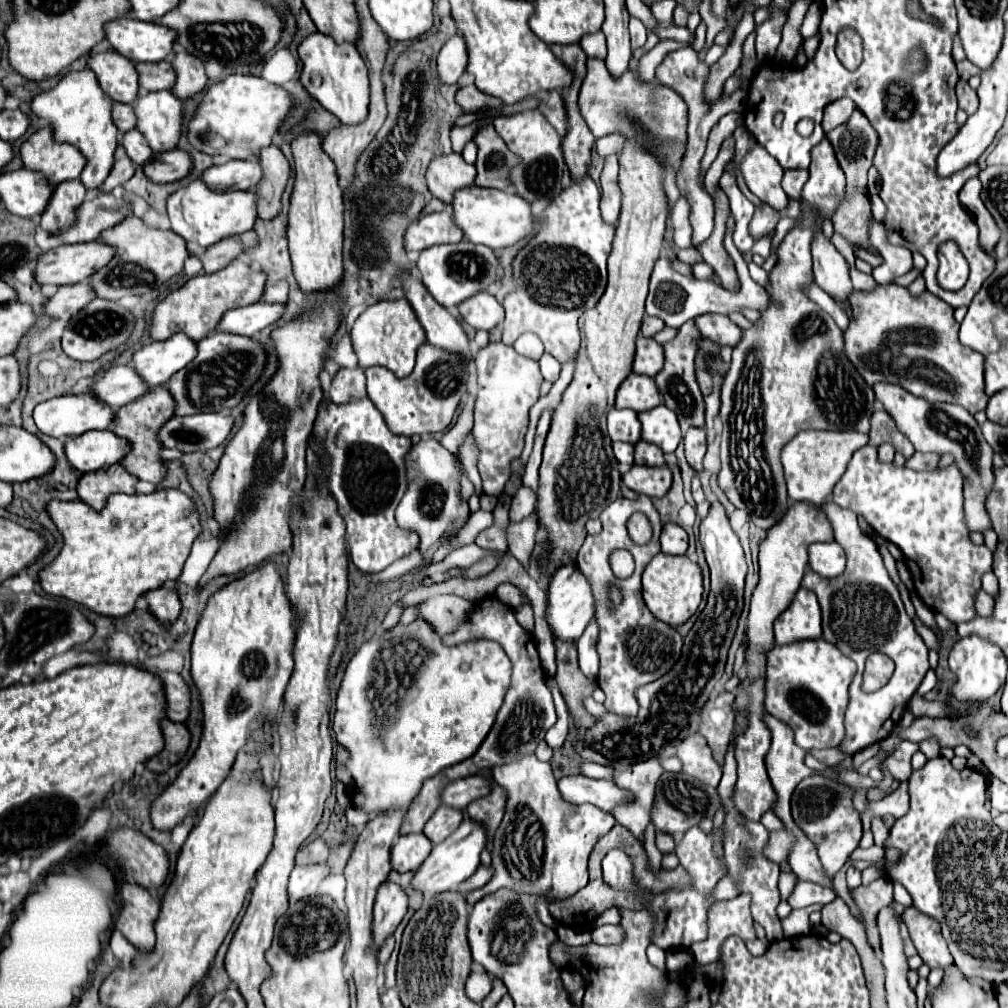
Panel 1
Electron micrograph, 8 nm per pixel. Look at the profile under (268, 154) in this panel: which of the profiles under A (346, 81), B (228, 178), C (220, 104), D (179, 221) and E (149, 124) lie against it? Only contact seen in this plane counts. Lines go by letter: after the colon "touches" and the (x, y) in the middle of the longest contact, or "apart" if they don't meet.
A: apart
B: touches (262, 172)
C: touches (262, 149)
D: touches (257, 202)
E: apart

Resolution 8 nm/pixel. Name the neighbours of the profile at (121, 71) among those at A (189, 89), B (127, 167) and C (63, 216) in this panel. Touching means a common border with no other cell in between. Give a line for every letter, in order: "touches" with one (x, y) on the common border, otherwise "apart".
A: apart
B: apart
C: apart

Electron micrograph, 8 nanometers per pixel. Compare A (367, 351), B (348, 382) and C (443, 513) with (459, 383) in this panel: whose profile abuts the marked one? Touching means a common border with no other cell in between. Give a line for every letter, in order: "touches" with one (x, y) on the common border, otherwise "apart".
A: touches (392, 371)
B: touches (365, 381)
C: touches (429, 433)

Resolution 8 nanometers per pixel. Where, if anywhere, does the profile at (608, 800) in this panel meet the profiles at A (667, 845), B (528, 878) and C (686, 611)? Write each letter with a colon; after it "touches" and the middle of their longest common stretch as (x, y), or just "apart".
A: apart
B: touches (580, 803)
C: apart

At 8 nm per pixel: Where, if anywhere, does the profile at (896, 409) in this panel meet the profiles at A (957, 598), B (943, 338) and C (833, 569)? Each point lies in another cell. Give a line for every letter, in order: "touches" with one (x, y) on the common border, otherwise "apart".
A: touches (962, 496)
B: touches (923, 398)
C: apart

